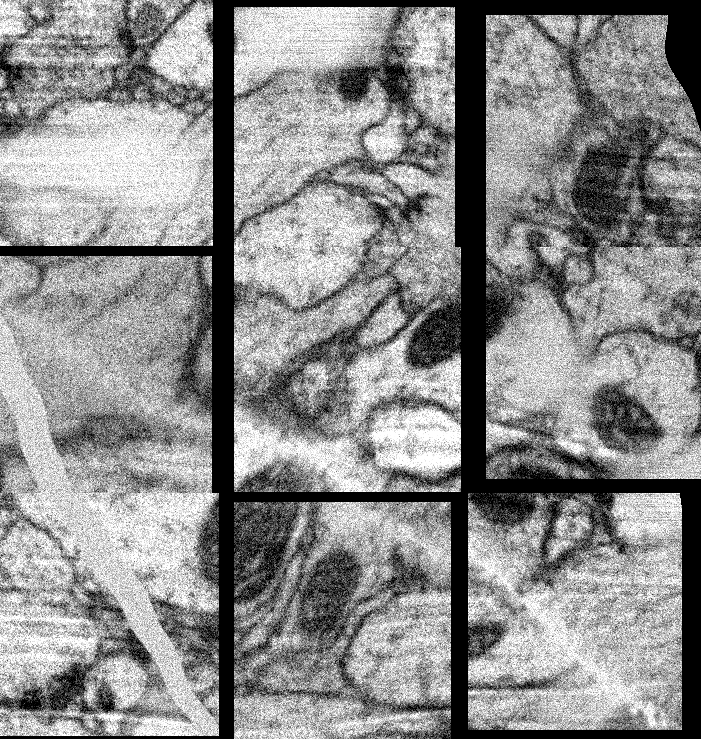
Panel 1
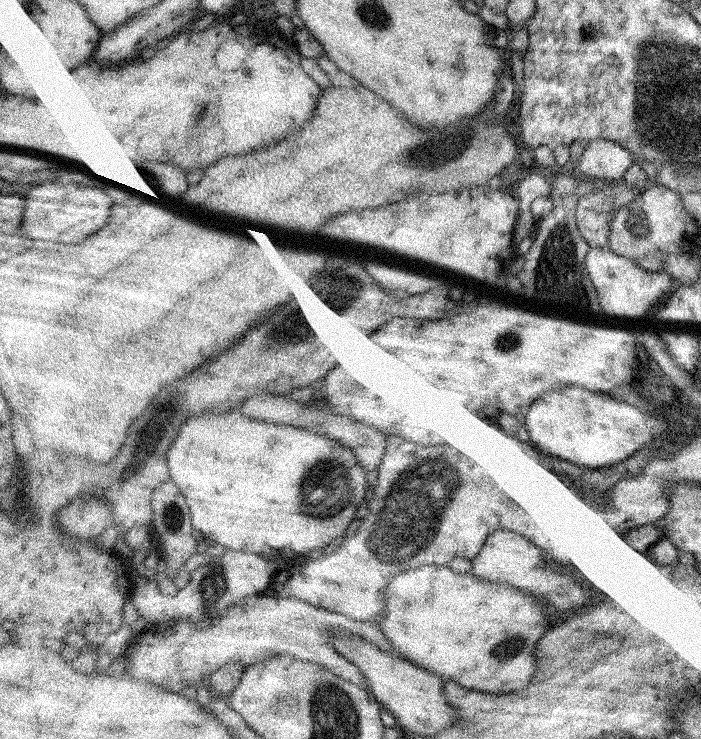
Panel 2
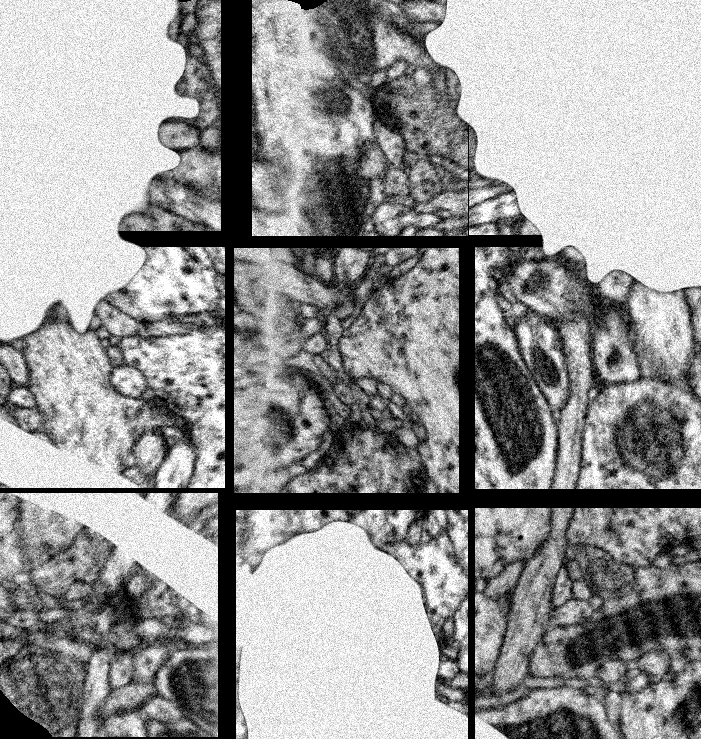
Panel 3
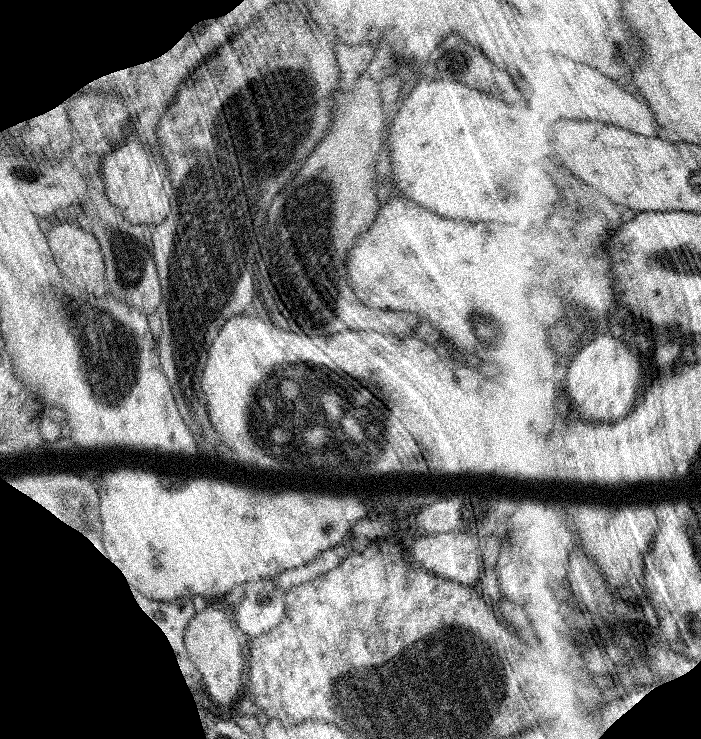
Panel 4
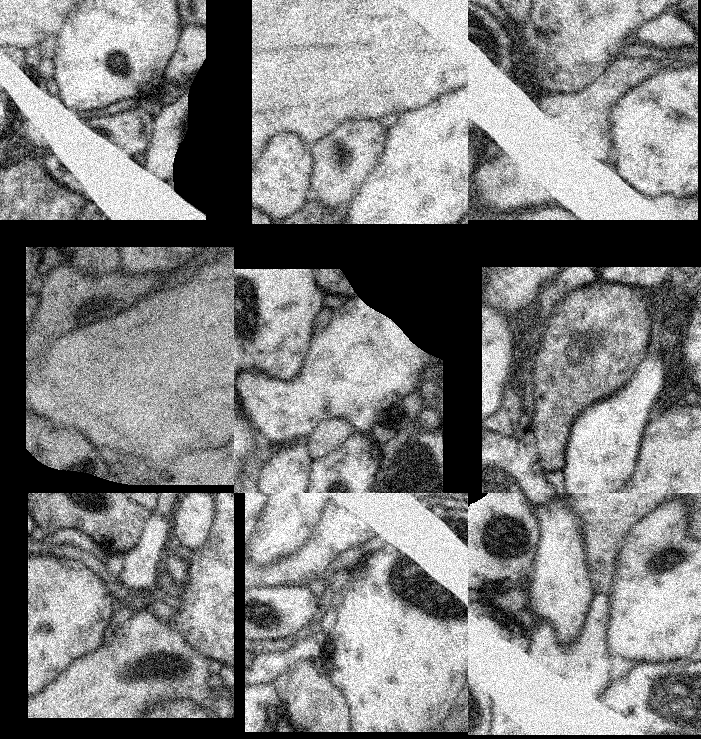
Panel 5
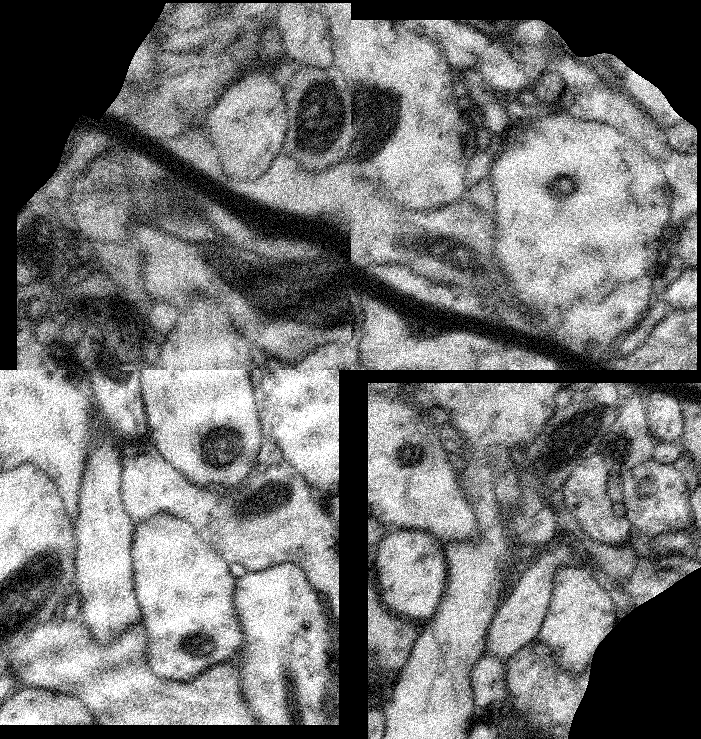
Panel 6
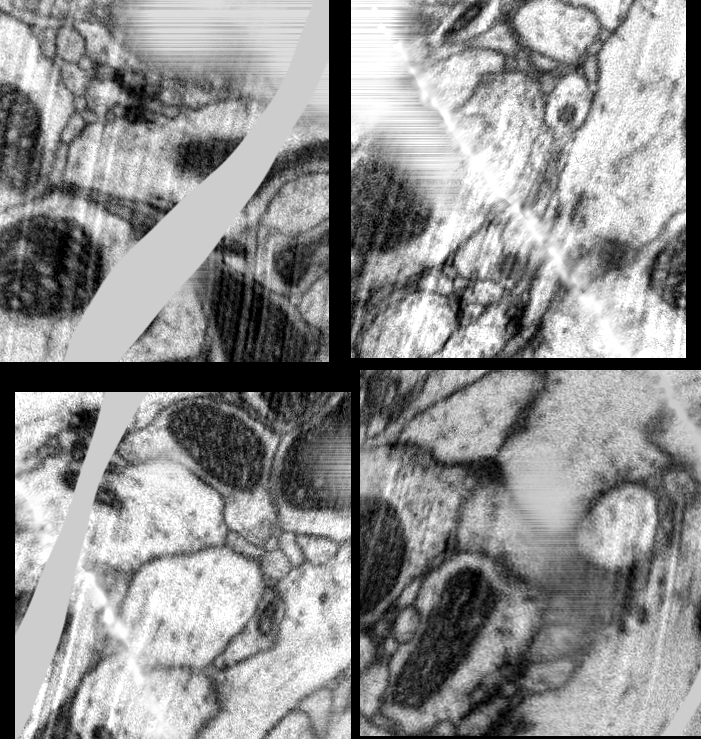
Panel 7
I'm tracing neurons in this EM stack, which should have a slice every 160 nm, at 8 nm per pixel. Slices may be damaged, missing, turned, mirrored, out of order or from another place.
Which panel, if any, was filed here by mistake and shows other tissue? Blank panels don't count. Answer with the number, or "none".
3

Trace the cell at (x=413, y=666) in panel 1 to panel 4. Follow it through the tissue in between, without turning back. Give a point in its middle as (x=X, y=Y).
(x=645, y=174)

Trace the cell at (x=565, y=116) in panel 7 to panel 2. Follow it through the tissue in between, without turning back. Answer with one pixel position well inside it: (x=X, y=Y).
(x=523, y=8)

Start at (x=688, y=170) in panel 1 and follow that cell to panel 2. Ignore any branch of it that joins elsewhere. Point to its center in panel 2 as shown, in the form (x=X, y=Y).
(x=599, y=50)

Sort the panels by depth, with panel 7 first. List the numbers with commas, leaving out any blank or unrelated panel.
7, 4, 6, 2, 5, 1

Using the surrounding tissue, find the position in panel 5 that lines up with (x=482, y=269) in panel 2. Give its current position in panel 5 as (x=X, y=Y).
(x=49, y=563)

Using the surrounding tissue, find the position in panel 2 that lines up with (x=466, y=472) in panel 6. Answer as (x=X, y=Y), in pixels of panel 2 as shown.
(x=538, y=331)

